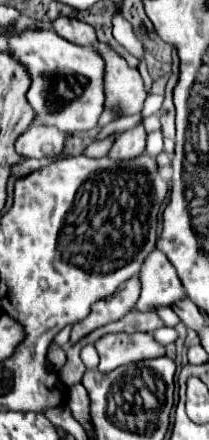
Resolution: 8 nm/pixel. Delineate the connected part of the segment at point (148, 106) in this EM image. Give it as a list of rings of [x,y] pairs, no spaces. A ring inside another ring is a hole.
[[[148,95],[144,103],[144,108],[142,110],[141,123],[143,123],[147,117],[160,110],[163,103],[163,99],[163,95]]]

